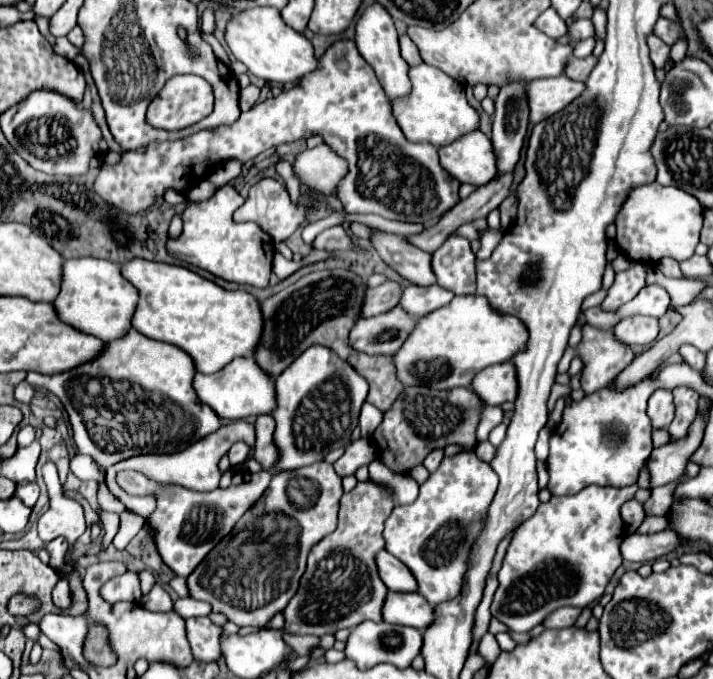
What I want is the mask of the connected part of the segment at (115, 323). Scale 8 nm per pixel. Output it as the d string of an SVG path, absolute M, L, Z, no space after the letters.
M70 258L64 262L64 284L54 304L64 322L110 342L122 338L132 328L138 298L138 290L122 276L118 264L100 258Z

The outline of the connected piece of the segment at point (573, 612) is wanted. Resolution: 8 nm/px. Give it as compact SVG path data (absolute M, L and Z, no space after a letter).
M571 606L560 607L558 610L554 610L552 614L548 614L542 624L544 624L544 628L570 627L574 625L581 611L582 609Z

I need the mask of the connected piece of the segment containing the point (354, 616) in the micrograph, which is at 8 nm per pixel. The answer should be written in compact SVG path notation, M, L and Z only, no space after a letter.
M372 478L358 482L340 498L338 528L312 546L300 588L284 608L284 632L324 636L340 628L354 628L364 620L382 622L388 588L380 582L376 554L384 550L384 520L394 506L392 490Z

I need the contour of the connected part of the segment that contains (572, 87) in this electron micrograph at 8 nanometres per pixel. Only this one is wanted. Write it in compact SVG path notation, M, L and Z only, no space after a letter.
M568 76L540 78L528 84L530 98L530 122L538 124L552 114L564 110L568 102L574 102L586 90L584 82L570 80Z

